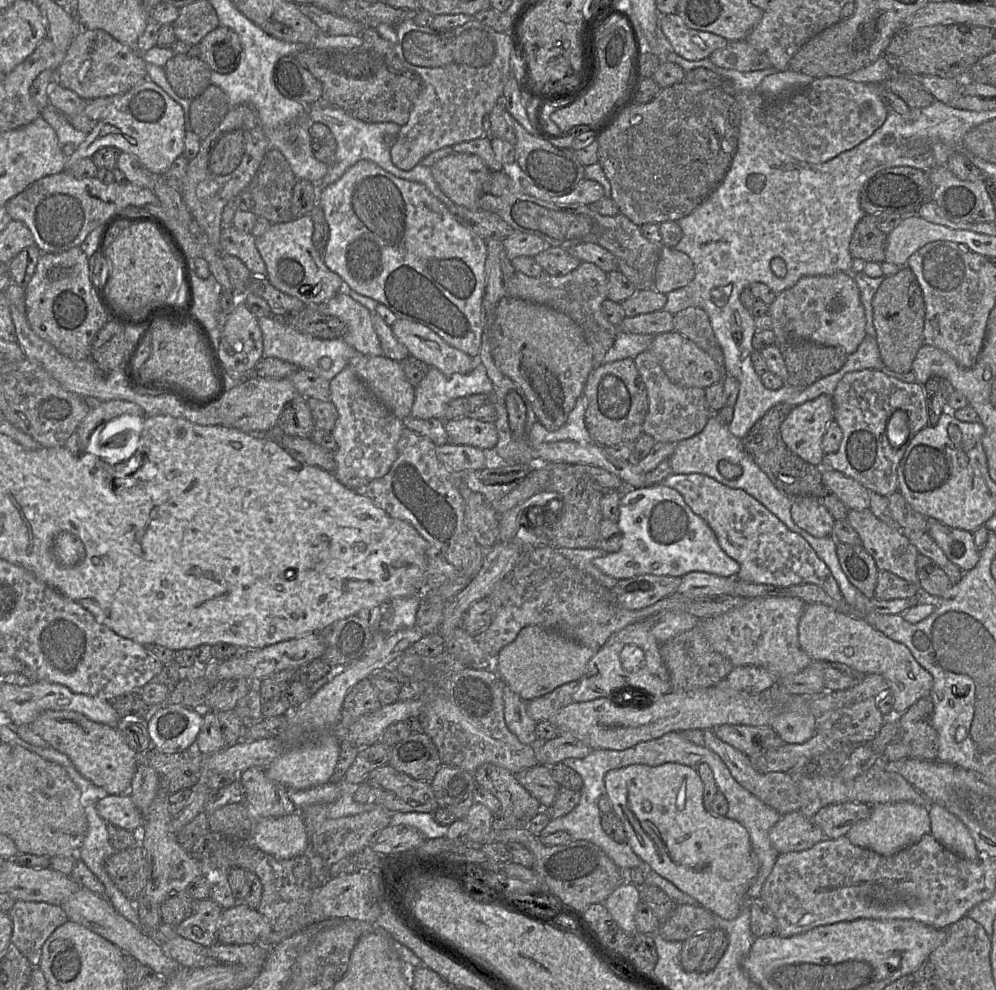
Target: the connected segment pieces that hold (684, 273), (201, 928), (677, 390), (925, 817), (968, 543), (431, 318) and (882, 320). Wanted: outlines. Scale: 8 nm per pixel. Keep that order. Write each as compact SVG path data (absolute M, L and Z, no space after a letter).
M660 244L653 289L666 295L689 284L694 276L694 264L686 253Z
M210 897L198 900L195 911L184 919L175 929L179 936L210 947L218 942L218 921L223 908Z
M648 349L639 353L633 361L646 387L648 398L643 433L652 436L656 443L677 443L702 431L710 417L705 389L683 387L673 383L663 371L657 357Z
M898 802L873 805L869 818L853 825L846 836L856 846L891 856L917 843L930 832L929 808L911 802Z
M927 518L926 532L942 549L946 557L964 573L973 569L980 557L973 532L947 526L933 518Z
M369 160L358 161L341 178L323 188L319 193L318 203L323 209L330 229L323 259L331 271L338 274L352 290L385 305L398 319L406 319L427 326L452 347L462 351L473 359L477 359L484 335L482 300L486 286L485 263L488 254L486 240L462 225L447 206L431 194L423 184L397 178Z
M907 265L902 266L896 274L884 277L872 299L872 315L880 356L885 367L898 373L906 373L912 370L912 363L916 354L924 344L925 307L923 293L917 278Z

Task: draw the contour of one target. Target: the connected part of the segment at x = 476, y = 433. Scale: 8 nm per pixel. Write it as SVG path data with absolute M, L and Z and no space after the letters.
M469 417L444 421L449 443L469 445L491 453L498 441L494 423Z

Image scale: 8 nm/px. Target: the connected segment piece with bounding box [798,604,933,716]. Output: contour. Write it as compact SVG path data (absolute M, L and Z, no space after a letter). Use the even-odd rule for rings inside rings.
M807 604L798 624L798 640L812 662L841 663L865 675L881 675L894 699L894 716L903 715L919 699L931 693L933 677L914 659L909 649L875 630L856 614L844 614L822 604Z

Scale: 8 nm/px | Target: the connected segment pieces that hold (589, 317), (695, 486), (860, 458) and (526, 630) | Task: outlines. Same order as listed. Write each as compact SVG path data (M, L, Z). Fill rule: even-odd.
M582 262L571 273L551 276L544 273L530 277L515 271L508 282L506 296L545 305L571 318L583 331L593 352L594 368L603 363L604 356L613 346L619 328L612 325L602 312L602 302L607 299L608 274L593 263Z
M699 473L670 474L659 484L679 492L692 511L708 524L722 550L738 562L737 580L777 587L815 584L835 601L845 602L829 568L812 547L742 489L729 488Z
M863 369L846 373L831 396L834 420L842 430L842 440L836 452L824 454L820 467L840 471L879 495L888 496L897 491L899 462L911 439L929 425L923 385L900 381L880 370ZM896 410L907 413L910 430L907 441L899 448L892 447L886 435L888 420Z
M530 625L522 628L515 640L500 650L493 661L494 670L514 693L528 702L558 686L579 681L594 653L591 648L554 630Z

